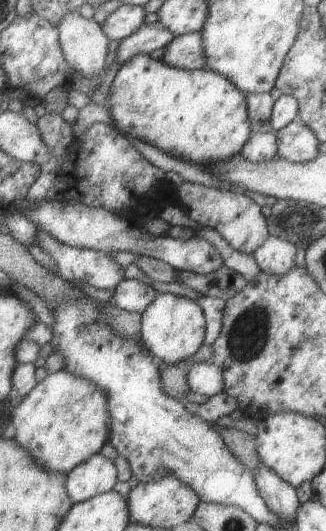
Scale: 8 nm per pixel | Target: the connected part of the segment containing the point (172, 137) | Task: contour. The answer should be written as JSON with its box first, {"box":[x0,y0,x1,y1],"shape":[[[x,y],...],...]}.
{"box":[107,55,252,167],"shape":[[[134,55],[121,65],[112,82],[107,97],[110,117],[116,131],[134,137],[164,151],[174,158],[194,162],[197,167],[218,164],[238,157],[252,133],[248,117],[246,92],[240,91],[224,75],[208,69],[185,70],[166,65],[164,61],[152,59],[150,55]]]}

